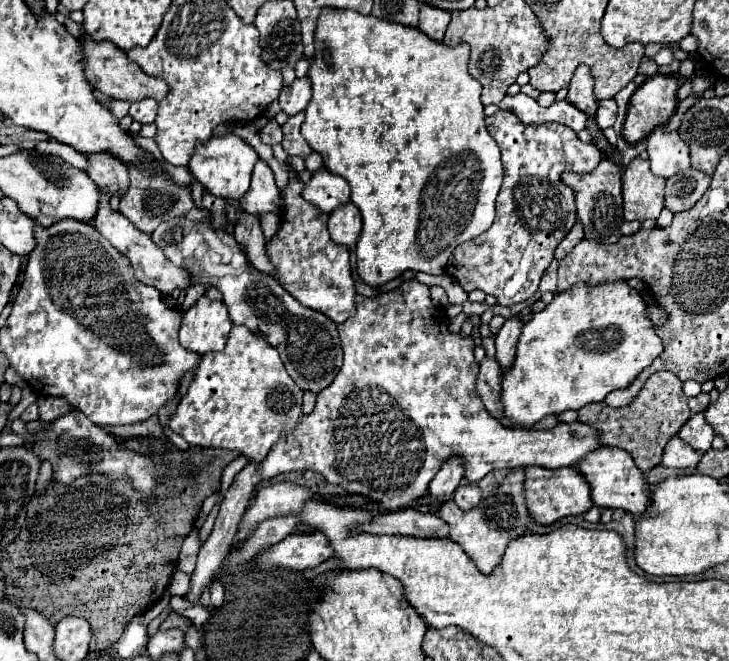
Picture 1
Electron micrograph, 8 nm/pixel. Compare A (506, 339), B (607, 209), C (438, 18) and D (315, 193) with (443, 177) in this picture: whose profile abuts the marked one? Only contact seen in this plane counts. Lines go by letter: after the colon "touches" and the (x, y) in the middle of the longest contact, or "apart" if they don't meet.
A: apart
B: apart
C: touches (427, 35)
D: touches (342, 177)

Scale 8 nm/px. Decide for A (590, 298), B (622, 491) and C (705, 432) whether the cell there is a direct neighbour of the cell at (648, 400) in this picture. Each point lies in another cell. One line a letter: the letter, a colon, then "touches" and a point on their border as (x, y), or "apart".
A: touches (591, 403)
B: touches (627, 452)
C: touches (688, 420)

